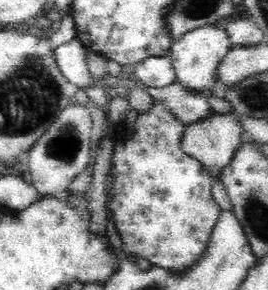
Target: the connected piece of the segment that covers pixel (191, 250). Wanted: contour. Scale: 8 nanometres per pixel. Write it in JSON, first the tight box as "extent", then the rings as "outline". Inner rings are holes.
{"extent":[106,101,222,272],"outline":[[[154,101],[154,106],[147,112],[138,114],[136,119],[136,130],[130,134],[125,130],[125,136],[119,143],[114,143],[113,156],[112,160],[112,176],[114,177],[114,182],[112,183],[112,198],[110,201],[106,201],[106,211],[110,208],[112,215],[114,215],[114,221],[116,221],[117,230],[120,234],[121,247],[119,255],[122,259],[131,260],[139,264],[139,259],[141,256],[146,257],[151,266],[161,266],[161,268],[167,268],[171,272],[184,272],[187,268],[190,268],[203,254],[207,244],[209,243],[209,238],[215,229],[217,220],[221,215],[222,209],[219,208],[219,205],[215,202],[213,196],[211,196],[211,173],[207,168],[203,167],[198,159],[187,155],[180,148],[180,139],[183,135],[184,129],[186,128],[187,123],[179,121],[172,111],[169,111],[160,101]]]}

